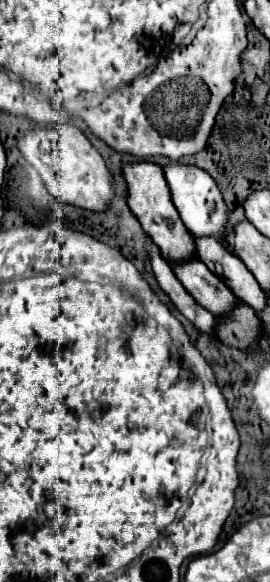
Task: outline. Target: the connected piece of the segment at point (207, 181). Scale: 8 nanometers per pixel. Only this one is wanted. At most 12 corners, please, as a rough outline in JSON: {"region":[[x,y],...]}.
{"region":[[165,167],[181,221],[195,237],[225,239],[227,205],[197,167]]}

